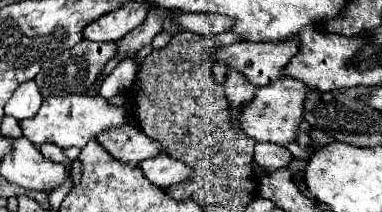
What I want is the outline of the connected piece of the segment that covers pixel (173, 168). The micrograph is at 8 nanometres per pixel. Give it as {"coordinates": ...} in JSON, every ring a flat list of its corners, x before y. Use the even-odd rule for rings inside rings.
{"coordinates":[[167,155,147,159,147,161,139,163,139,167,143,169,143,175,151,183,155,183,163,189,177,185,179,181,187,181,187,177,191,177,189,165,183,165,183,161,175,161,173,157,167,157]]}

